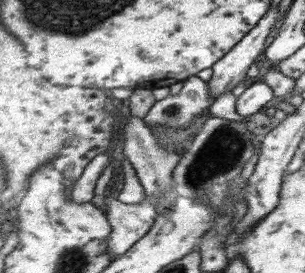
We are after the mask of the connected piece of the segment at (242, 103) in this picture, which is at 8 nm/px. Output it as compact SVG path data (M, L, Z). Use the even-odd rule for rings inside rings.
M256 80L237 98L235 108L246 120L255 122L271 99L275 99L273 88L267 82Z

